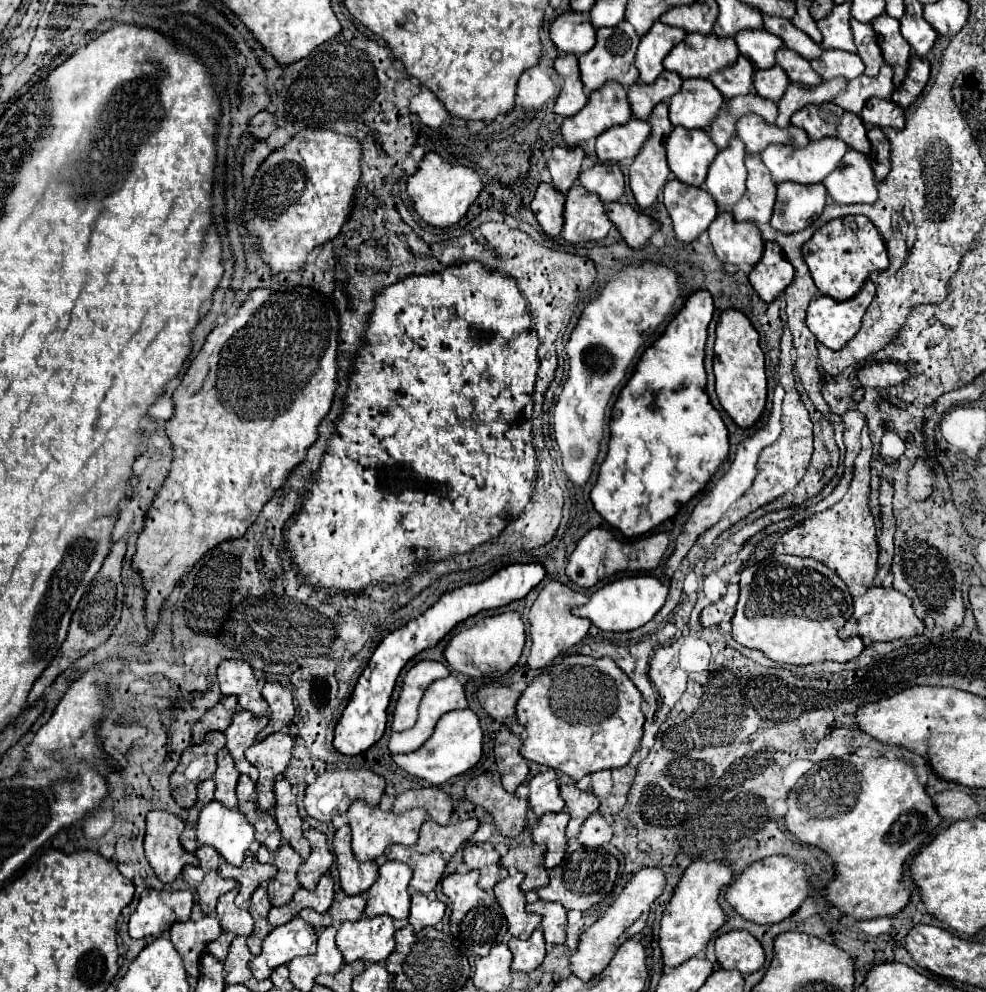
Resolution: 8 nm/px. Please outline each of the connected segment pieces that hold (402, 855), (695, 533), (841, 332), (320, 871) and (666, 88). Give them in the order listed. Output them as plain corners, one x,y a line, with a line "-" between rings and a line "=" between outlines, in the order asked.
390,845
388,847
388,859
402,861
412,869
410,887
418,893
434,891
436,885
440,883
440,879
444,877
444,869
446,869
446,861
440,853
420,855
414,847
=
778,385
776,389
774,389
774,399
772,399
772,411
770,411
770,417
768,417
768,421
754,433
754,435
750,435
750,437
746,437
740,445
738,445
738,449
736,449
736,457
734,457
734,461
730,463
730,467
728,467
728,471
722,475
722,479
720,481
716,481
706,493
704,493
704,497
698,501
698,505
694,507
694,511
690,513
690,517
688,517
688,521
684,523
684,527
682,527
682,533
678,535
678,539
676,539
676,547
674,547
674,553
668,557
668,561
666,561
666,565
664,565
664,575
668,575
668,577
672,577
674,575
674,571
678,569
678,565
680,565
680,561
684,559
684,555
690,551
690,547
694,545
694,541
700,537
700,533
704,533
706,529
710,529
712,525
716,525
718,521
720,521
720,517
726,513
726,509
738,499
738,497
742,497
742,493
746,491
746,489
750,489
750,485
752,485
752,481
754,481
754,473
756,473
756,461
758,461
758,453
766,447
766,445
770,445
770,443
774,443
776,441
776,437
778,437
778,433
782,431
782,423
780,423
780,405
782,405
782,399
784,399
784,389
=
866,281
862,285
862,289
848,301
834,301
832,297
818,295
810,301
810,305
806,309
806,325
820,343
824,343
830,349
842,349
858,333
858,329
862,325
862,317
864,317
868,305
872,303
872,299
874,299
874,283
872,281
=
306,829
304,837
310,841
312,853
298,869
298,883
304,889
316,889
320,877
330,869
334,855
328,849
328,841
326,841
324,833
320,833
316,829
=
662,71
660,77
650,83
634,83
628,87
628,101
632,107
632,113
638,119
648,119
652,109
662,103
668,101
674,93
678,93
678,89
682,87
682,77
678,77
678,73
672,71

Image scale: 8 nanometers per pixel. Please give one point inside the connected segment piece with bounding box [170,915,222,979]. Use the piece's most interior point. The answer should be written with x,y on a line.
190,939

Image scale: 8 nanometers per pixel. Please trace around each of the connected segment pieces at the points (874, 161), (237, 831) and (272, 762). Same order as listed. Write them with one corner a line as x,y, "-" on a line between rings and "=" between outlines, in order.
872,127
868,131
868,139
872,143
872,151
868,155
870,165
874,171
874,177
878,181
882,181
890,173
890,143
888,143
888,139
880,127
=
212,801
198,815
196,843
214,847
226,863
238,867
254,843
254,829
238,809
226,809
218,801
=
278,731
268,735
264,741
254,743
246,749
246,759
260,771
260,779
256,781
258,791
258,805
262,811
270,811
274,807
274,793
266,793
264,787
270,787
274,779
286,769
292,757
292,737
286,731

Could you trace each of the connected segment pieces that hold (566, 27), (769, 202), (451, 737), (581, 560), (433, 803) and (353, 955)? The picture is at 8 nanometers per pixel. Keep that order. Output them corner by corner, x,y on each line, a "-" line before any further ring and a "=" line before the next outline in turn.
576,11
562,13
554,19
554,23
550,25
550,37
560,53
572,53
576,57
588,53
596,43
594,27
588,15
=
746,155
748,181
742,199
734,205
732,215
736,221
754,221
756,225
764,225
772,217
774,201
776,201
776,183
772,181
766,165
760,155
=
470,709
444,713
438,719
430,739
418,751
392,755
394,763
402,767
406,773
420,777
432,785
440,785
456,775
462,775
470,767
474,767
480,757
482,757
482,729
480,729
478,717
=
598,527
588,531
576,543
576,549
568,557
568,565
566,565
566,575
572,583
588,589
598,581
598,569
604,561
610,537
612,537
610,531
=
436,787
404,791
402,795
396,797
396,801
392,805
392,811
394,813
404,813
404,811
410,811
410,809
416,809
416,807
426,809
426,813
438,825
446,825
450,821
450,815
452,815
450,795
444,793
442,789
436,789
=
382,915
342,923
336,933
336,945
344,963
354,963
358,959
380,963
394,951
394,921

